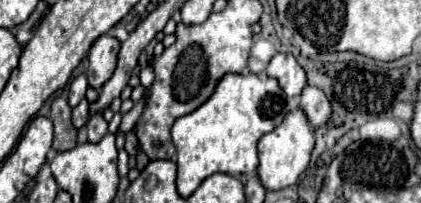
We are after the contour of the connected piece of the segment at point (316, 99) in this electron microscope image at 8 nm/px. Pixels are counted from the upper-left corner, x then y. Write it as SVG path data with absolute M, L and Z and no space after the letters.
M309 85L301 93L299 107L305 111L309 123L313 125L313 129L325 125L331 117L331 103L325 97L325 93L321 89L315 89L315 87L309 87Z

